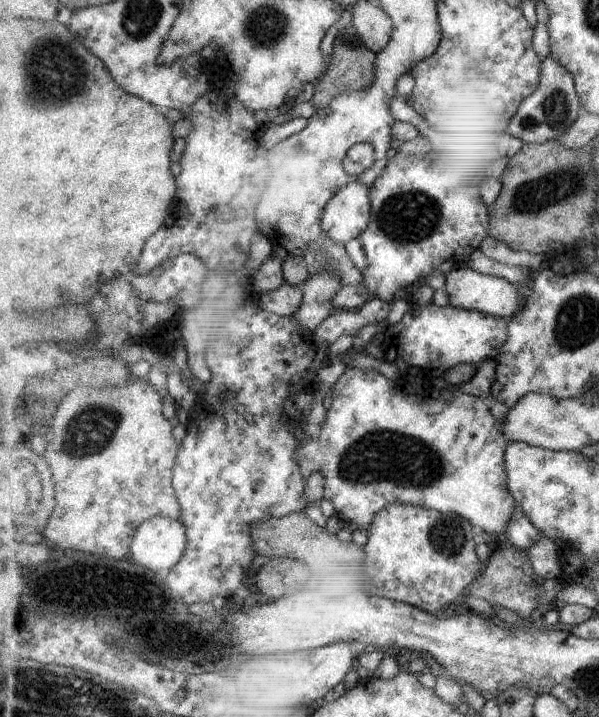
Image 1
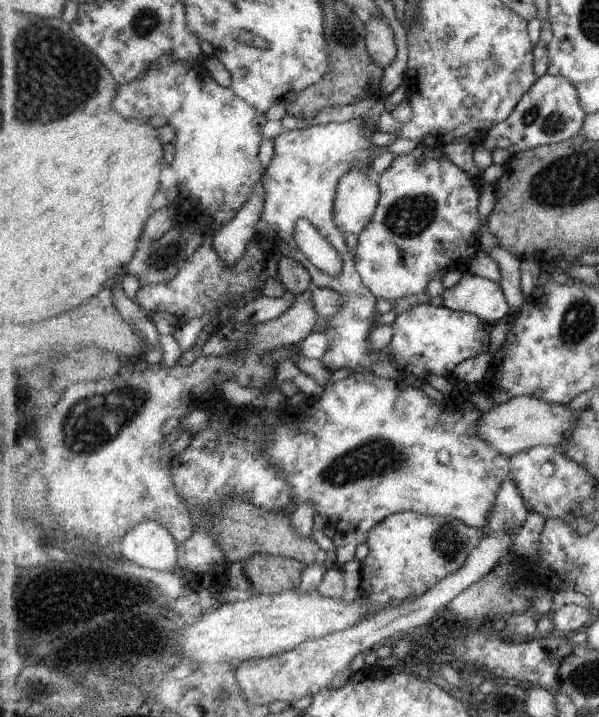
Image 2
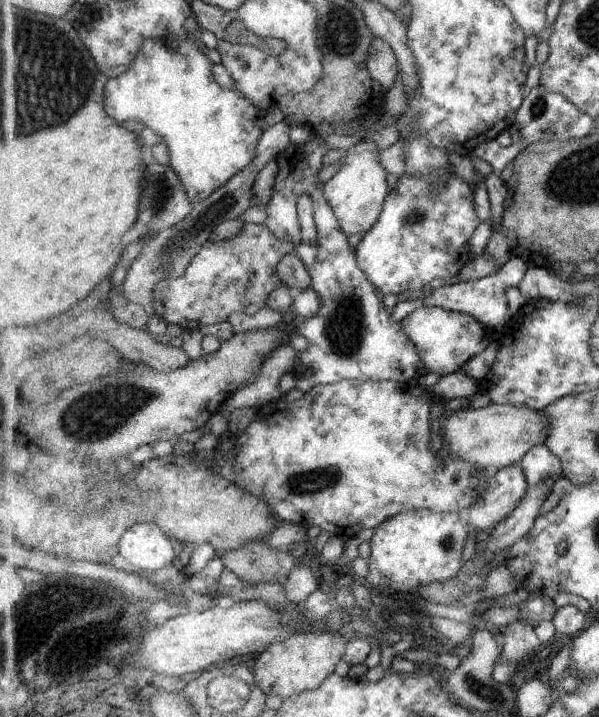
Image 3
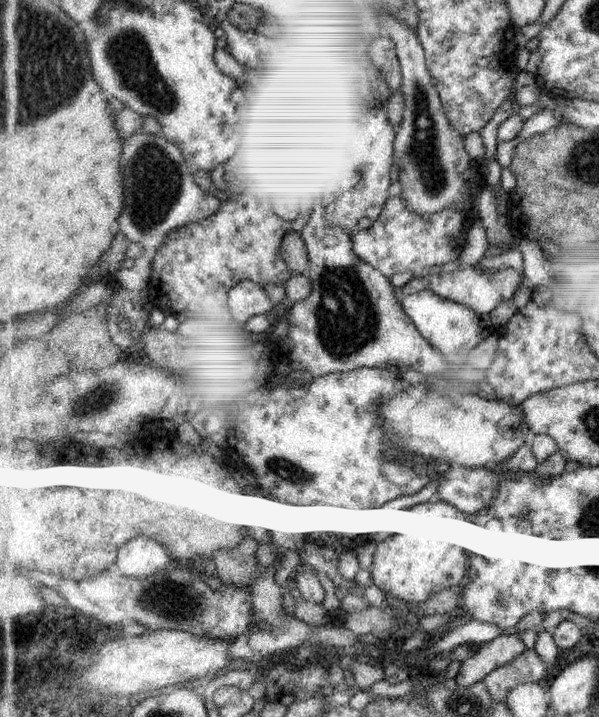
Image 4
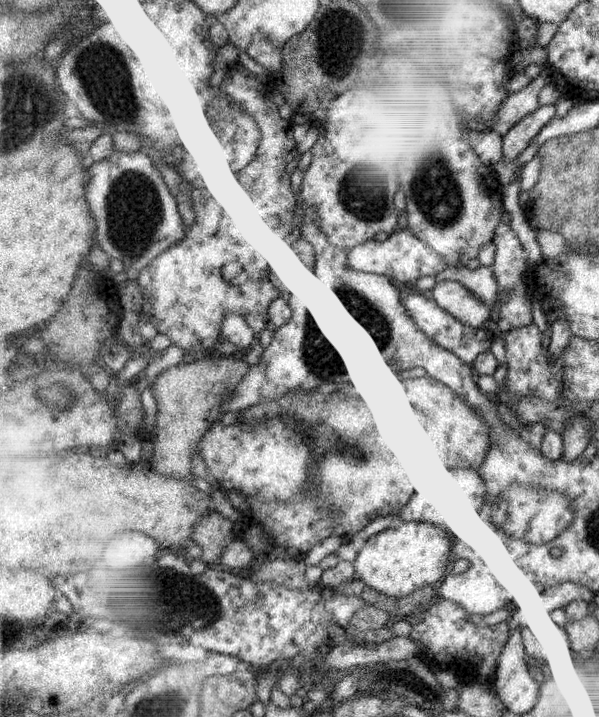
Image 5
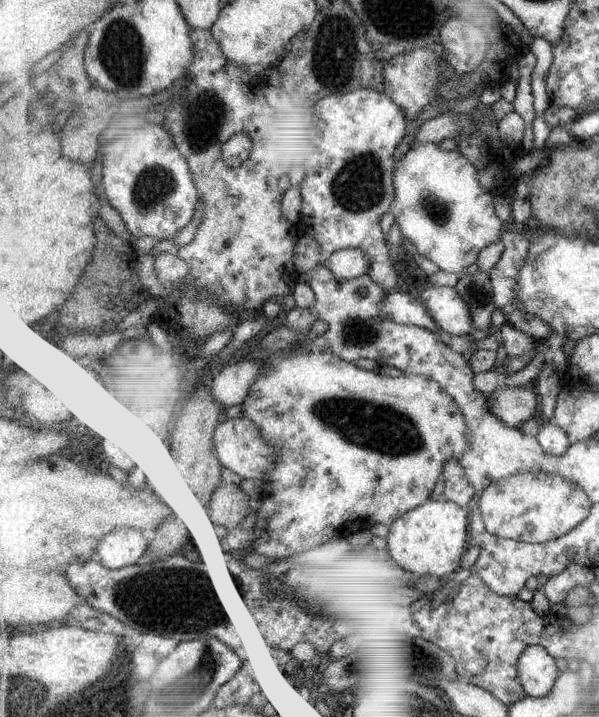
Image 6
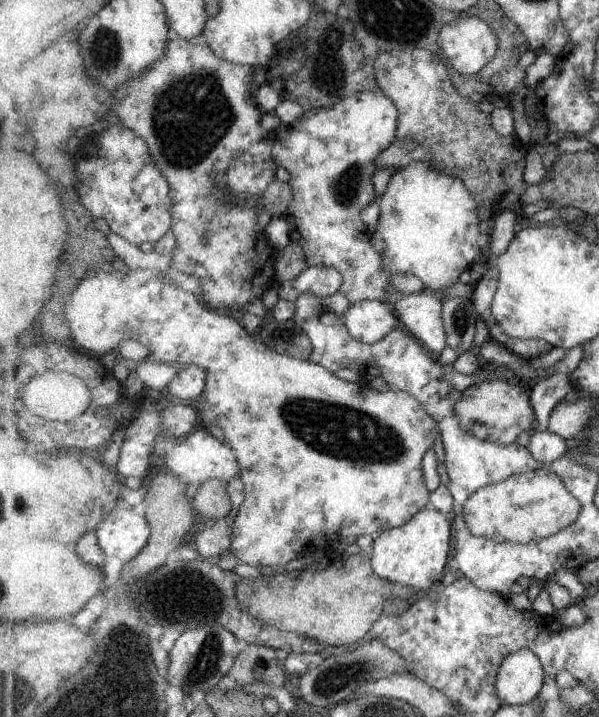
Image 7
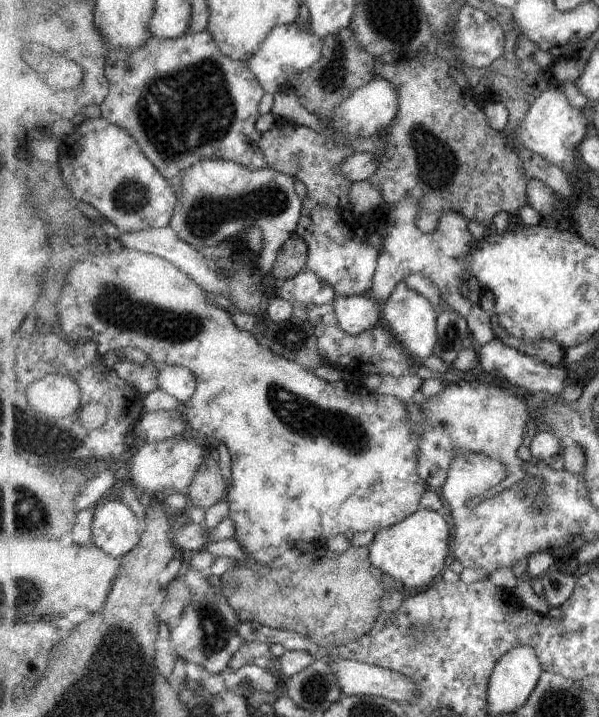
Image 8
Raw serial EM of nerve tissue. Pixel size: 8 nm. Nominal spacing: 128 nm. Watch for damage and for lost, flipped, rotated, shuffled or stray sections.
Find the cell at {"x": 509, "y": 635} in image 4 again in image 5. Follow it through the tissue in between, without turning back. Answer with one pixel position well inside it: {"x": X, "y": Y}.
{"x": 557, "y": 598}

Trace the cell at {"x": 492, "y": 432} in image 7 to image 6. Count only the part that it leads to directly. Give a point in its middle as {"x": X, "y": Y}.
{"x": 514, "y": 407}

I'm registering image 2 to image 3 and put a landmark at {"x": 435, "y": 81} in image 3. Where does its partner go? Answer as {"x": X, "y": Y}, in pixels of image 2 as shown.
{"x": 435, "y": 81}

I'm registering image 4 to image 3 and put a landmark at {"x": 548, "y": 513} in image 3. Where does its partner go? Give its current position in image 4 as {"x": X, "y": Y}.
{"x": 549, "y": 502}

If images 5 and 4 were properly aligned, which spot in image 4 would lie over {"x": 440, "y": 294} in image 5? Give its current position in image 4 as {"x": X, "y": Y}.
{"x": 432, "y": 287}

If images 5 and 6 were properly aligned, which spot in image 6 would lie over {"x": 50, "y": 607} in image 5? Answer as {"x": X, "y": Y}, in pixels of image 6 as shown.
{"x": 54, "y": 606}

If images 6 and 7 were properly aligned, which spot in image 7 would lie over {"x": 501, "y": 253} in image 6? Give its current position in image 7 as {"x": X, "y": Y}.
{"x": 491, "y": 261}

